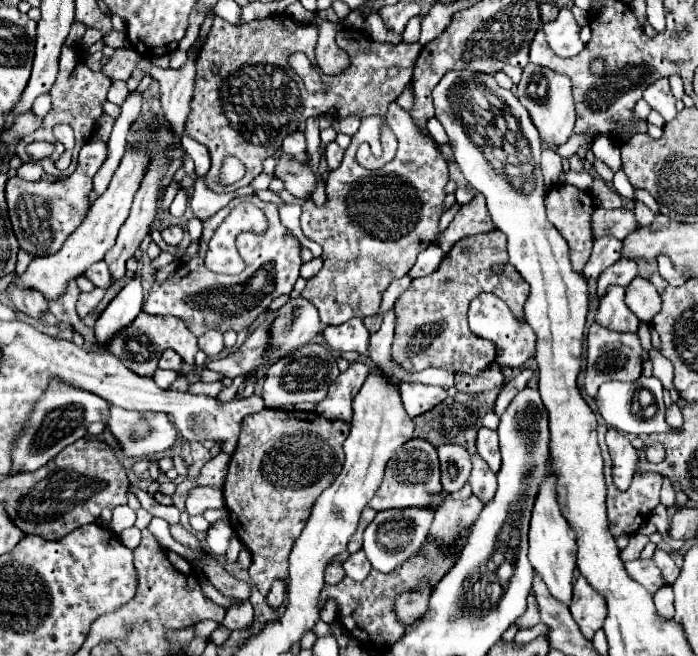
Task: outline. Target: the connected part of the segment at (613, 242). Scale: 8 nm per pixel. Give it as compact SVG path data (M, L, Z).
M602 236L602 238L594 240L590 260L586 262L586 268L582 270L582 276L588 282L588 300L590 302L596 298L598 276L604 272L604 268L608 268L620 260L620 248L622 248L622 242L612 236Z

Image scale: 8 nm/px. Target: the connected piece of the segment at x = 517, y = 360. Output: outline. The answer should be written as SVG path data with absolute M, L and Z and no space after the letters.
M482 292L478 294L472 302L470 302L470 310L468 310L468 322L470 322L470 330L480 336L480 338L488 338L494 340L498 346L498 356L496 362L500 366L510 366L510 368L518 368L524 362L528 362L534 354L534 342L536 336L532 332L532 328L528 324L520 324L514 314L510 312L510 308L506 306L504 300L500 300L494 294Z

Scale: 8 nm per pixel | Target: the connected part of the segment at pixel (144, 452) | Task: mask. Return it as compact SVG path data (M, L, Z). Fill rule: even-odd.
M110 406L110 420L106 426L130 458L144 458L168 450L178 434L162 412L138 414L116 406Z

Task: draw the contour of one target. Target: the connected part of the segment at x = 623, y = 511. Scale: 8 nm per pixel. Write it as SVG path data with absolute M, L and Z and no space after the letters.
M606 426L598 428L598 442L602 448L602 456L604 456L604 476L606 476L606 490L608 490L608 524L612 536L620 536L620 534L634 534L640 524L650 516L650 512L654 510L656 504L660 504L660 486L662 486L662 476L658 476L656 472L638 472L632 478L632 484L628 490L618 490L612 482L612 460L604 442L604 434L606 434Z

